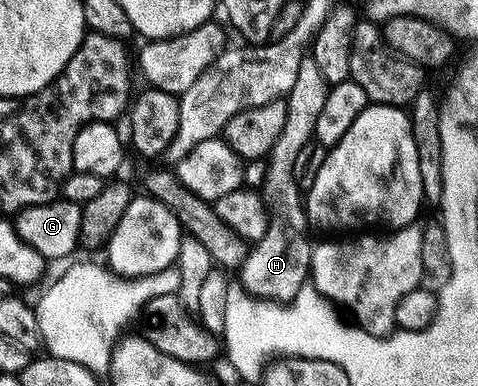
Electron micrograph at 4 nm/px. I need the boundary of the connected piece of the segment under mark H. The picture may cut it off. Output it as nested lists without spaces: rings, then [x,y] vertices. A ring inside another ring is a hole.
[[[304,56],[301,68],[297,68],[297,80],[285,99],[285,128],[281,128],[281,136],[277,136],[277,144],[273,144],[261,187],[263,202],[267,205],[265,236],[261,236],[261,240],[248,251],[247,259],[237,274],[241,285],[255,298],[286,304],[308,281],[313,241],[307,235],[309,223],[305,194],[297,188],[297,180],[293,180],[293,167],[301,148],[314,139],[317,116],[325,104],[328,89],[325,76],[321,76],[321,68],[317,68],[311,57]]]

